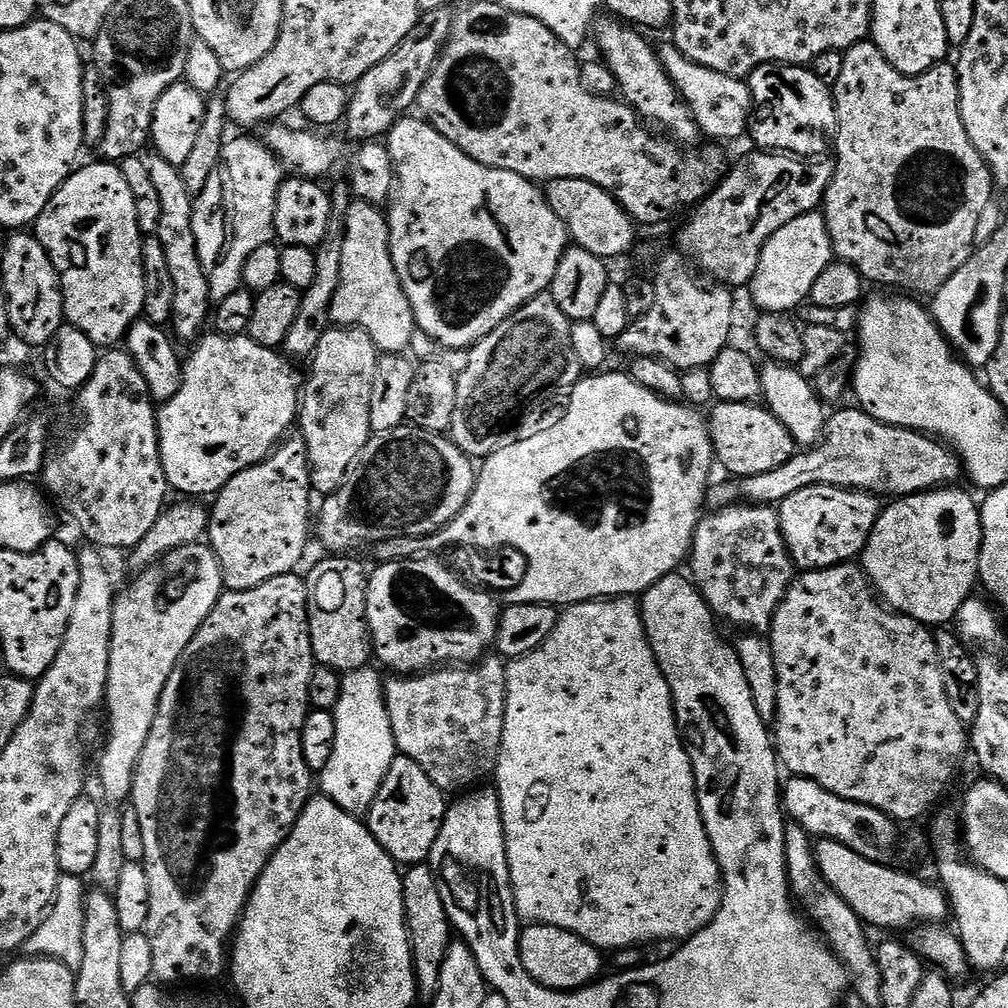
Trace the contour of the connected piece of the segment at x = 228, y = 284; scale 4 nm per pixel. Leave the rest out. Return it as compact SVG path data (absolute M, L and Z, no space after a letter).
M229 139L225 143L224 149L220 152L220 161L214 166L214 174L210 174L210 178L206 181L206 186L195 197L192 205L192 217L194 218L194 238L198 244L198 258L202 262L202 266L208 275L210 282L210 298L214 302L219 302L222 298L226 298L226 294L236 291L242 284L242 270L246 266L246 258L250 258L250 254L254 254L254 250L258 250L258 246L266 246L273 243L274 240L274 202L278 198L278 190L280 184L286 178L286 169L283 164L277 160L276 155L267 148L267 146L259 139L256 140L232 140Z

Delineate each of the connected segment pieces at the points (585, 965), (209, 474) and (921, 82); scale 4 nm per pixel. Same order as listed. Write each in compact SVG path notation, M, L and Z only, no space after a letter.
M529 923L525 928L528 929L518 936L522 966L526 966L526 974L530 974L530 978L534 978L534 982L543 988L571 992L593 983L605 971L601 949L593 948L581 936L549 924Z
M205 334L195 341L193 350L189 356L183 361L184 377L182 378L182 386L178 390L178 394L174 394L174 398L170 398L165 404L159 405L156 414L156 429L158 430L158 438L160 439L160 457L162 458L162 466L164 473L168 479L168 487L173 493L181 492L184 498L204 498L200 496L215 497L217 492L222 491L226 486L226 482L230 482L230 478L234 478L234 474L238 474L242 470L246 470L250 466L254 466L258 462L268 459L272 455L276 445L281 443L289 435L288 427L295 425L298 420L300 410L300 402L302 399L302 376L292 369L292 363L285 355L282 355L275 348L263 348L258 346L258 342L254 342L248 335L242 336L221 336L219 334Z
M866 39L860 44L850 46L848 51L844 53L838 82L831 85L831 90L832 101L836 103L836 127L834 129L836 156L834 155L832 181L824 194L822 215L826 222L826 230L832 243L835 259L846 264L853 264L865 281L871 282L873 280L876 284L889 284L892 287L889 289L903 290L908 294L920 294L916 292L935 294L972 256L977 247L975 231L978 218L981 217L986 203L994 200L994 194L992 194L992 192L994 193L994 185L990 170L986 166L982 154L978 154L978 150L974 150L974 142L970 142L970 138L966 134L966 126L962 126L960 91L958 90L958 74L955 63L941 62L922 74L907 76L894 70L894 66L890 66L886 62L882 50L878 50L878 46L873 44L871 39Z

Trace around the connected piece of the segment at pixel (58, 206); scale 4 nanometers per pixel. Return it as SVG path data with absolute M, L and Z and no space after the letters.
M99 162L77 167L52 195L34 225L34 235L42 242L54 262L64 291L64 315L98 350L112 350L127 337L128 331L144 315L146 278L142 266L142 233L134 210L134 194L126 186L119 167L112 162Z

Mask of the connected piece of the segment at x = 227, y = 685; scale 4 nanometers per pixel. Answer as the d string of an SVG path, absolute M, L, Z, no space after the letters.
M287 572L278 578L270 578L270 582L262 582L262 586L241 592L225 591L220 595L214 610L210 610L206 622L202 622L190 646L186 646L162 690L162 698L154 714L154 726L150 726L146 746L142 746L142 754L138 758L130 797L130 806L138 814L138 826L142 826L142 842L146 846L142 863L146 878L150 878L150 914L143 933L154 954L153 977L161 985L172 986L168 984L180 984L183 980L216 980L223 972L225 975L230 964L230 941L244 914L248 895L272 855L279 850L282 842L286 842L290 830L294 830L302 810L314 795L314 774L306 766L306 758L302 758L302 726L310 711L308 691L313 667L308 625L308 582L303 575Z

